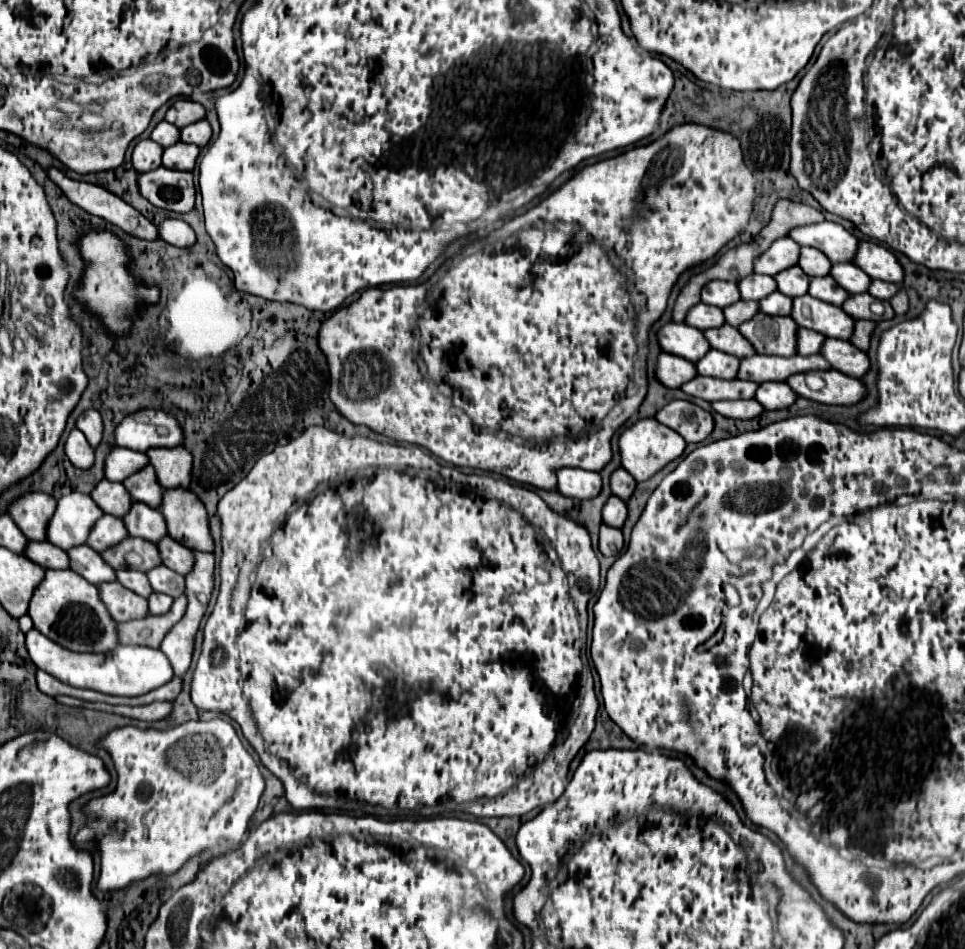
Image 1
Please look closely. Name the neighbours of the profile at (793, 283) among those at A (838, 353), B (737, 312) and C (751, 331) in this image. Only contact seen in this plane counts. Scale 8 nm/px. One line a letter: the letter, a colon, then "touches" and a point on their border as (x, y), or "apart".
A: apart
B: apart
C: apart

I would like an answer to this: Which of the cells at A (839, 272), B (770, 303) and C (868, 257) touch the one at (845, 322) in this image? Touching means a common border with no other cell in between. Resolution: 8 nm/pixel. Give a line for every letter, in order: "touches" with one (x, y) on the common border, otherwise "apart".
A: apart
B: touches (790, 306)
C: apart

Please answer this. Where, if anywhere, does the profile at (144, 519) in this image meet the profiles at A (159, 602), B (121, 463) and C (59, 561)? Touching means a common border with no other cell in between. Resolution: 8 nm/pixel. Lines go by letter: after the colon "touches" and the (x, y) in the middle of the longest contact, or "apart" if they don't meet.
A: apart
B: apart
C: apart

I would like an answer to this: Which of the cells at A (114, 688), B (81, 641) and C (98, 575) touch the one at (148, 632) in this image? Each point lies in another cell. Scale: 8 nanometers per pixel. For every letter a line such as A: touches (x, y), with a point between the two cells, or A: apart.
A: touches (139, 644)
B: touches (115, 634)
C: apart

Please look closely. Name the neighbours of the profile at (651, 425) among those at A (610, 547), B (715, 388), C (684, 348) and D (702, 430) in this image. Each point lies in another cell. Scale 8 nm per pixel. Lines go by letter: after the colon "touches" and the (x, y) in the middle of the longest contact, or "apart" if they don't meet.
A: apart
B: apart
C: apart
D: touches (670, 429)

